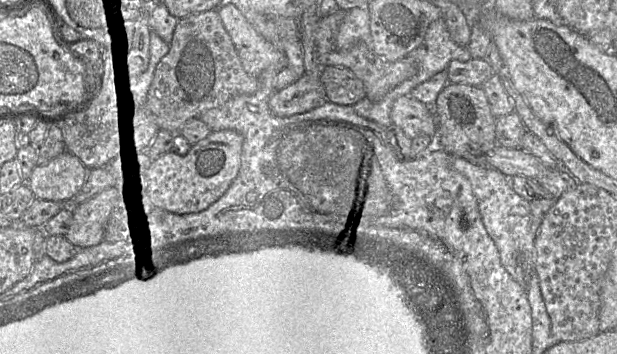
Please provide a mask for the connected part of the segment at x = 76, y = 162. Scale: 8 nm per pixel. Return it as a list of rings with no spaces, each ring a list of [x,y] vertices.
[[[66,151],[47,164],[35,167],[28,185],[37,199],[64,202],[81,190],[88,172],[78,157]]]

